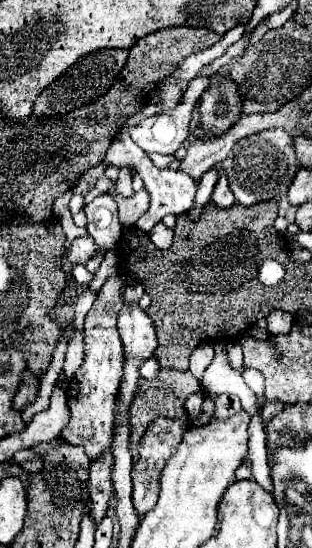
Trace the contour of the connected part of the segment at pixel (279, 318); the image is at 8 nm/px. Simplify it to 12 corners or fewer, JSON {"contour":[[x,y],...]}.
{"contour":[[272,311],[268,315],[268,331],[288,333],[294,317],[286,311]]}

